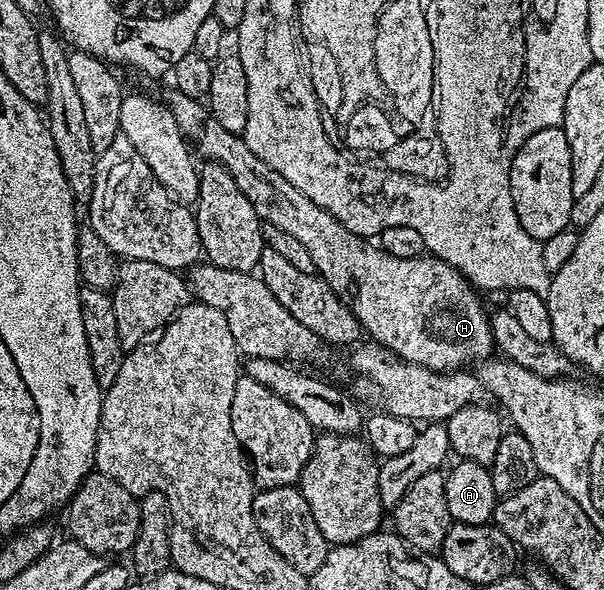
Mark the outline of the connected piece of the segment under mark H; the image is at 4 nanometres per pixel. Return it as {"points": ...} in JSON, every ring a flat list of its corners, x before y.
{"points":[[173,89,167,96,167,102,175,121,179,121,179,129,186,140,195,144,196,154,202,160,223,165,223,169,231,173,235,185,239,185,243,197,251,201,257,218,262,223,275,225,286,233,291,233,291,237,296,237,303,244,303,249,311,253,311,261,315,261,317,266,316,274,329,283,333,293,344,293,343,291,348,287,353,287,351,308,355,317,361,322,362,332,372,342,380,347,391,349,391,353,395,353,401,359,411,361,415,365,423,365,432,371,465,369,470,366,468,363,480,364,494,354,493,331,489,328,490,312,485,311,484,305,481,304,482,296,478,288,474,287,460,271,456,271,450,263,435,259,428,253,419,259,400,259,391,257,387,252,382,251,380,246,373,244,372,247,369,244,372,242,351,233,339,220,331,217,327,209,315,205,311,197,299,193,299,189,295,189,295,185,291,185,291,181,286,181,281,174,275,173,271,165,259,161,259,157,255,157,255,153,247,149,242,136,227,133,227,129,223,129,223,125,219,125,219,121,213,119,209,114,208,106,202,100,192,99]]}

